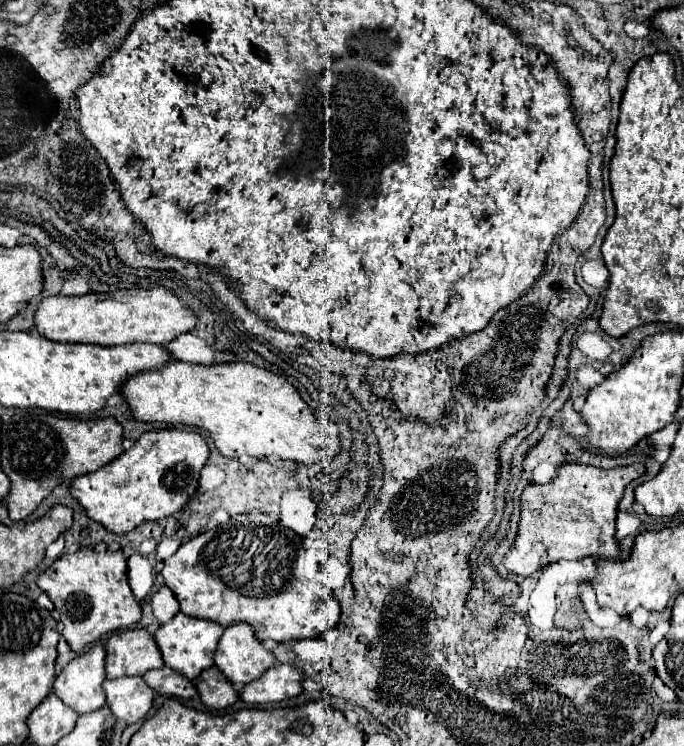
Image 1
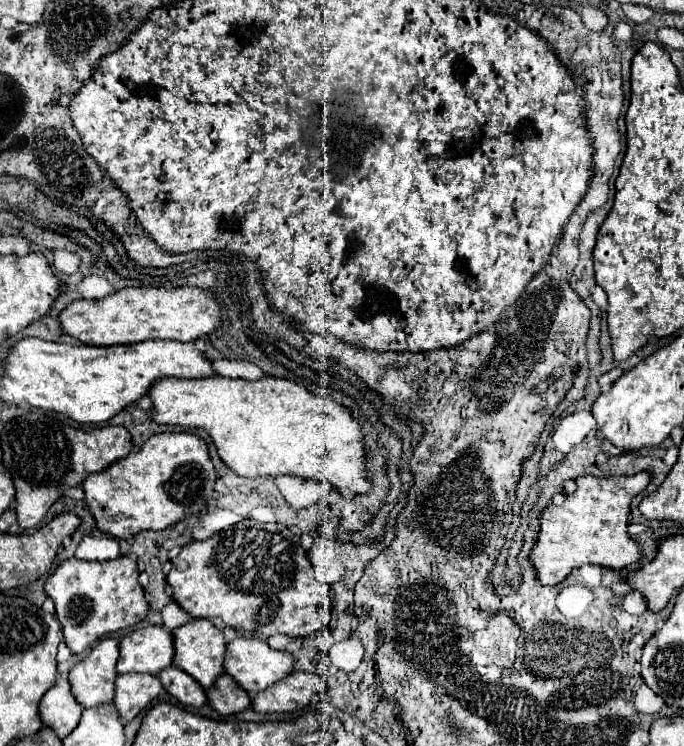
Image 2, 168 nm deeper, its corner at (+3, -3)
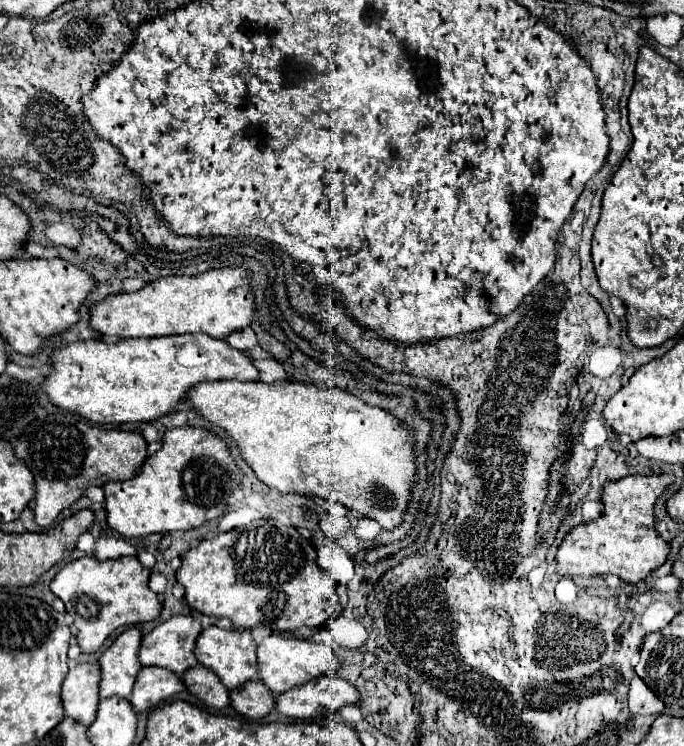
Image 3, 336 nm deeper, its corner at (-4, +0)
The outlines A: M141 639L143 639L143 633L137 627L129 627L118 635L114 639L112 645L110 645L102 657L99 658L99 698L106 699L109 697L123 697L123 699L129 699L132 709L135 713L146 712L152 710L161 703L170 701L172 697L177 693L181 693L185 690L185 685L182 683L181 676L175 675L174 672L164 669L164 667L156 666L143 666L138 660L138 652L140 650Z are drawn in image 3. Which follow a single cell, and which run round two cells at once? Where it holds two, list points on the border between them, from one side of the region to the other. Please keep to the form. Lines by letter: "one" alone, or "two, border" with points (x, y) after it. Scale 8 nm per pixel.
A: two, border (143, 666), (135, 674), (129, 698)

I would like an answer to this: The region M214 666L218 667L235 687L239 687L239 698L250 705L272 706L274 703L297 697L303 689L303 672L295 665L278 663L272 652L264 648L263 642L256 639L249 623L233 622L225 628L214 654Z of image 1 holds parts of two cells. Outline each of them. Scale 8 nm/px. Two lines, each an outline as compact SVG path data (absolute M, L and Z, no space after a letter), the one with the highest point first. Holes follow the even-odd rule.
M233 622L225 628L214 654L214 666L235 687L255 681L276 663L272 652L264 648L245 622Z
M277 662L272 668L264 671L255 681L250 681L250 683L239 687L239 698L243 703L249 703L250 705L256 705L258 707L265 705L272 706L274 703L283 702L286 699L289 700L301 694L303 689L301 681L304 677L303 672L296 668L295 665L282 665L282 663Z

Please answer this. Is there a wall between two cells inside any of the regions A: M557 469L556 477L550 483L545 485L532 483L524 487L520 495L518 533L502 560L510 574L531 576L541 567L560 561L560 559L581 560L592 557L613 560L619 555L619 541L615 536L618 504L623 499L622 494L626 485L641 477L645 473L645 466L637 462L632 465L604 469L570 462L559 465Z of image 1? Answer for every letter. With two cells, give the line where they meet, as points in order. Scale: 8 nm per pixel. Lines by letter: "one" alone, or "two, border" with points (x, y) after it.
A: one

